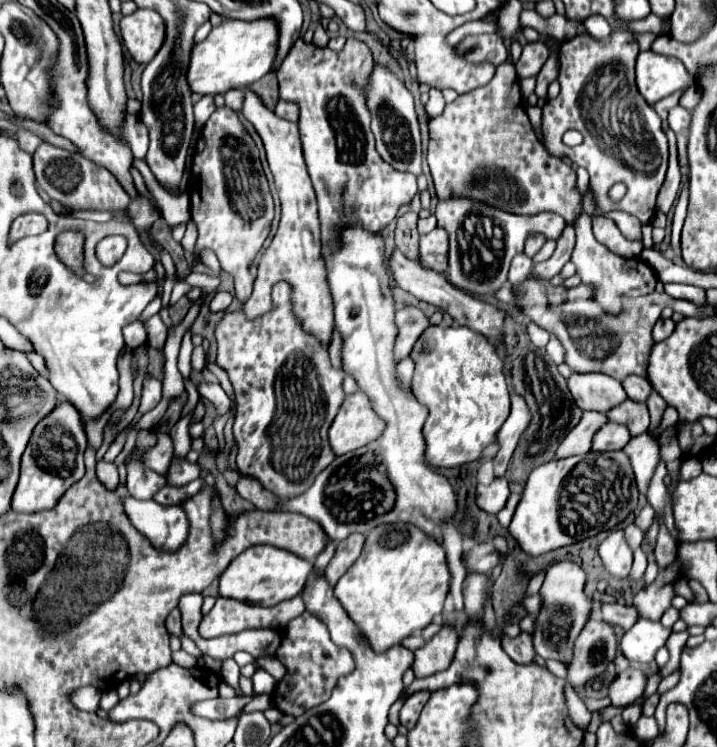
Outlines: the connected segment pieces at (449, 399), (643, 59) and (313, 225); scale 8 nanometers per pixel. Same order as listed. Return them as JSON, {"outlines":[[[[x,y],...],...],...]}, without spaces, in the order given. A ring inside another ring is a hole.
{"outlines":[[[[431,324],[415,342],[411,360],[415,362],[411,390],[429,410],[423,426],[425,462],[433,468],[455,468],[479,460],[509,416],[509,390],[497,348],[467,326]]],[[[639,52],[635,64],[635,82],[647,104],[655,104],[665,96],[693,84],[681,60],[655,52]]],[[[245,90],[241,114],[255,126],[257,134],[263,140],[267,162],[273,172],[277,194],[281,200],[281,210],[283,210],[279,230],[259,260],[259,272],[253,284],[253,294],[245,302],[243,312],[247,314],[247,318],[257,318],[265,314],[269,306],[271,286],[275,282],[285,280],[293,286],[293,310],[295,310],[295,316],[303,322],[303,328],[315,334],[323,344],[329,344],[331,328],[333,328],[331,292],[327,290],[327,266],[323,264],[323,254],[321,254],[315,192],[313,192],[309,174],[305,170],[297,124],[275,116],[275,112],[269,110],[253,90]]]]}

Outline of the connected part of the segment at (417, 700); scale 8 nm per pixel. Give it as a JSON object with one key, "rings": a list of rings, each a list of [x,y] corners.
{"rings":[[[415,692],[413,696],[409,696],[401,708],[401,724],[405,728],[413,728],[417,724],[417,718],[419,718],[419,712],[423,710],[425,702],[429,700],[429,692]]]}

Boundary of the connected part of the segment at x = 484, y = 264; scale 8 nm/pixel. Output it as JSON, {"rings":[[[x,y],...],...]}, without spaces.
{"rings":[[[449,196],[447,200],[439,200],[435,218],[437,226],[449,234],[449,282],[479,296],[493,296],[503,288],[509,264],[519,252],[523,252],[525,240],[529,236],[543,234],[545,238],[557,240],[565,226],[565,220],[553,212],[517,216],[467,196]]]}

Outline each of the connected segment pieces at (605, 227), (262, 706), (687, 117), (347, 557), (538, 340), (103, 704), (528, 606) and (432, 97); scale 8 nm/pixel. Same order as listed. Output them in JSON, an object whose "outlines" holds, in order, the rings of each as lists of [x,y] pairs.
{"outlines":[[[[593,216],[593,234],[595,234],[595,238],[597,238],[601,244],[605,244],[611,252],[621,254],[621,256],[625,256],[625,258],[639,256],[641,250],[643,250],[643,244],[623,238],[623,234],[619,232],[617,224],[615,224],[611,218],[605,218],[605,216]]],[[[255,695],[253,700],[243,708],[243,712],[263,711],[271,706],[273,706],[273,699],[270,695]]],[[[675,106],[671,112],[669,112],[669,128],[679,134],[679,132],[685,132],[691,124],[691,112],[681,108],[681,106]]],[[[351,534],[351,536],[347,536],[347,538],[343,538],[343,540],[337,542],[335,556],[333,556],[333,560],[329,562],[329,566],[325,570],[327,582],[331,586],[335,586],[337,580],[355,564],[355,560],[361,554],[363,542],[365,542],[365,536],[363,534]]],[[[533,322],[527,326],[527,332],[529,332],[531,342],[533,342],[535,346],[539,346],[539,348],[543,348],[543,346],[547,344],[547,340],[549,340],[549,332],[543,330],[543,328],[539,328],[539,326],[533,324]]],[[[116,689],[103,691],[103,696],[101,696],[101,700],[99,703],[99,708],[101,710],[111,710],[117,702],[119,702],[119,698],[117,698]]],[[[535,594],[535,596],[525,598],[521,606],[523,606],[531,616],[537,616],[537,614],[539,614],[539,604],[543,604],[543,598],[541,598],[539,594]]],[[[431,90],[431,92],[429,92],[429,102],[427,102],[427,112],[431,114],[431,118],[439,116],[443,108],[445,108],[445,102],[443,102],[441,92],[439,92],[439,90]]]]}

